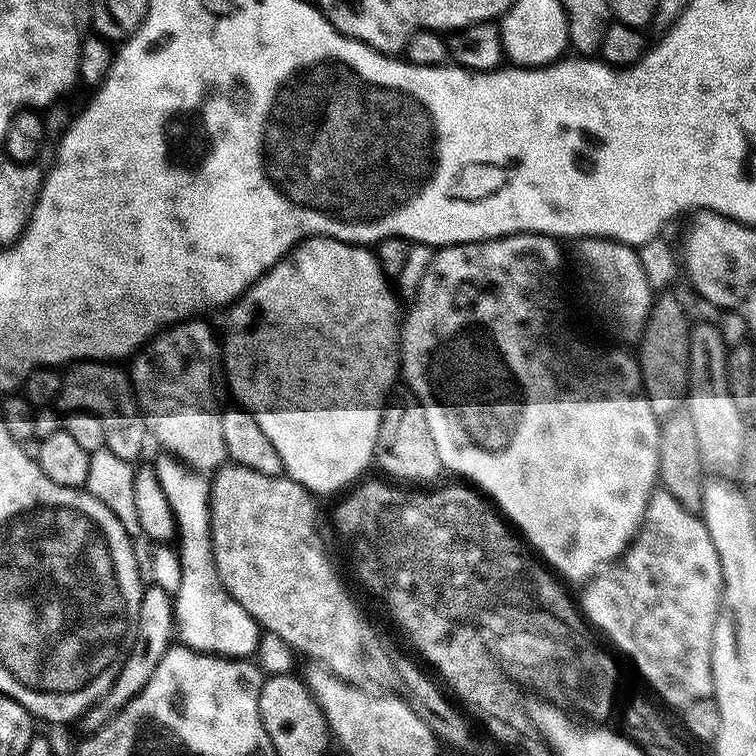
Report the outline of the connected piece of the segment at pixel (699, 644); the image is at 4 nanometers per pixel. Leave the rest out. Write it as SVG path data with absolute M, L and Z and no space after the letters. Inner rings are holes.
M663 490L652 493L636 537L615 562L596 573L583 585L579 607L593 629L601 628L620 652L632 659L640 676L676 710L695 700L707 700L712 694L712 639L724 589L718 550L710 542L703 519L686 510L674 494Z

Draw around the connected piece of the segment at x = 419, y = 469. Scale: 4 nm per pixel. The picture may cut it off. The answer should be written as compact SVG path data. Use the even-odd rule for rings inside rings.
M398 388L391 393L382 414L374 457L375 467L380 467L385 477L396 482L432 480L442 472L442 465L438 458L438 446L434 446L434 438L430 438L430 422L426 422L426 410L411 388Z

